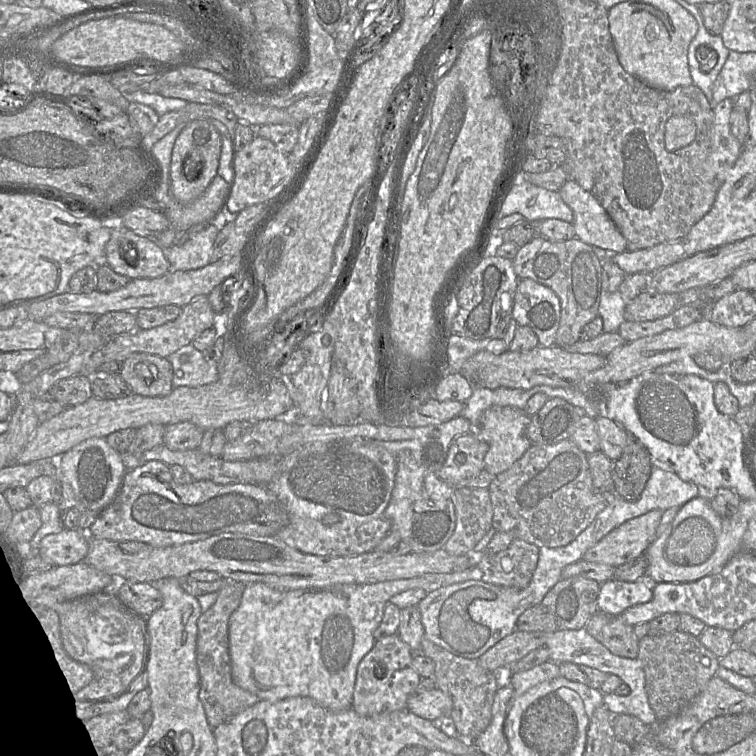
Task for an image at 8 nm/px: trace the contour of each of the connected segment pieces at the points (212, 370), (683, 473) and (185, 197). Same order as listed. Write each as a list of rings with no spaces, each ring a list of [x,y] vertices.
[[[186,345],[167,357],[173,369],[173,388],[179,386],[199,387],[219,379],[217,365],[211,365],[203,353]]]
[[[648,371],[648,372],[642,373],[638,376],[628,380],[628,381],[625,381],[623,383],[614,383],[614,384],[619,384],[619,385],[617,387],[615,387],[614,389],[612,389],[612,391],[609,393],[609,397],[608,397],[607,403],[606,403],[606,417],[611,419],[612,421],[614,421],[616,424],[618,424],[621,428],[623,428],[625,431],[627,431],[628,434],[634,435],[637,439],[639,439],[639,441],[646,447],[646,449],[648,450],[651,457],[668,464],[673,469],[673,471],[682,480],[684,480],[686,482],[692,482],[692,483],[696,484],[697,486],[702,486],[702,487],[705,487],[710,490],[718,490],[719,488],[728,488],[728,489],[733,489],[733,490],[735,489],[738,482],[741,480],[743,470],[745,469],[745,467],[744,467],[744,452],[745,452],[745,448],[746,448],[746,443],[743,438],[741,429],[738,426],[738,424],[736,423],[735,419],[733,417],[724,415],[717,410],[717,408],[715,406],[715,402],[714,402],[714,384],[711,381],[706,380],[706,379],[701,378],[696,375],[669,375],[669,374],[663,374],[663,373],[656,373],[654,371]]]
[[[207,119],[188,123],[177,137],[170,162],[170,190],[181,203],[189,203],[200,197],[217,175],[221,152],[221,137]]]

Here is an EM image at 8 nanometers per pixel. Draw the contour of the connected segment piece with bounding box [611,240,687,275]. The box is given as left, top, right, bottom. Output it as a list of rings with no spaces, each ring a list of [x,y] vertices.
[[[682,240],[657,244],[636,251],[623,251],[611,259],[626,275],[635,273],[653,274],[687,257]]]

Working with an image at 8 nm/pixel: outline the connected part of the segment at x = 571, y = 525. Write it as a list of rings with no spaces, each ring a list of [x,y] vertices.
[[[570,438],[553,444],[532,444],[520,459],[493,479],[488,490],[493,506],[493,528],[538,548],[555,548],[571,543],[606,507],[611,495],[594,488],[587,454]]]

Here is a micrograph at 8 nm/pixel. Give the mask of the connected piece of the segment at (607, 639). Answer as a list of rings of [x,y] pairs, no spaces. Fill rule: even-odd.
[[[598,610],[588,620],[585,629],[612,654],[630,659],[638,657],[639,641],[633,626],[625,623],[620,616]]]

